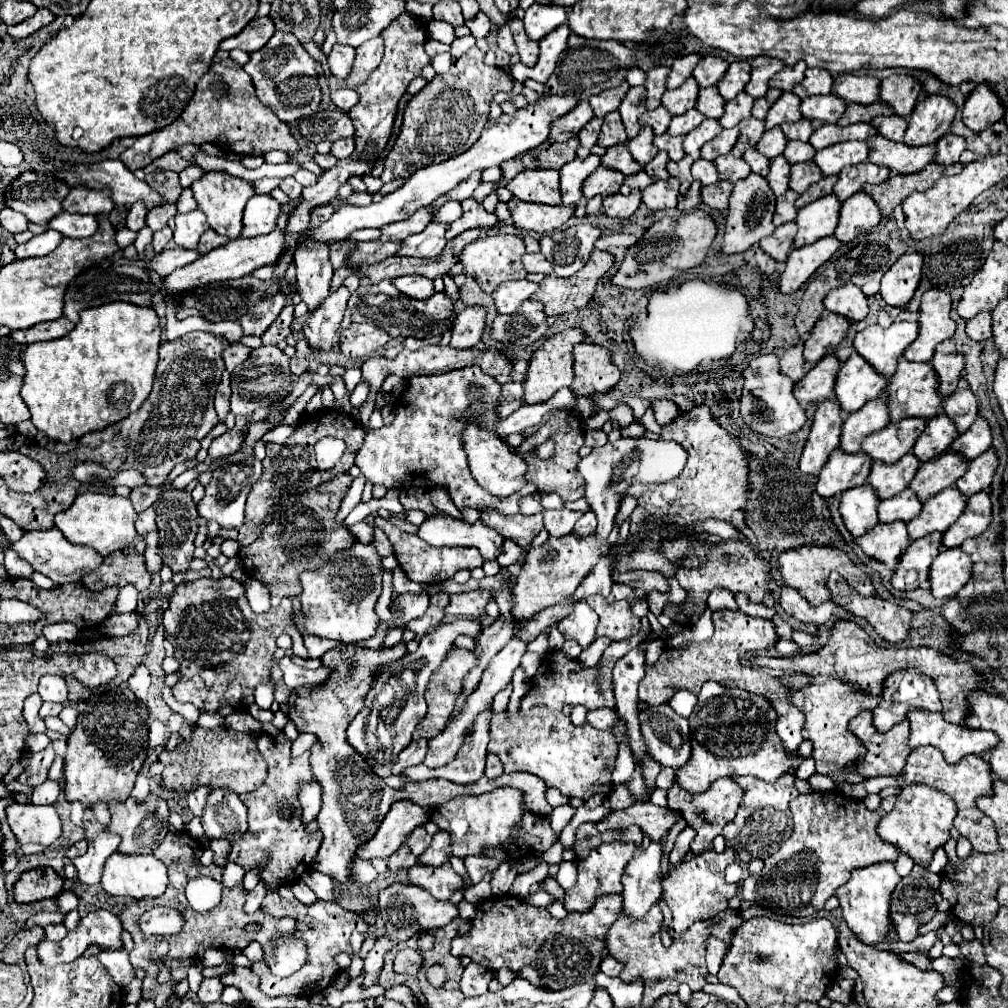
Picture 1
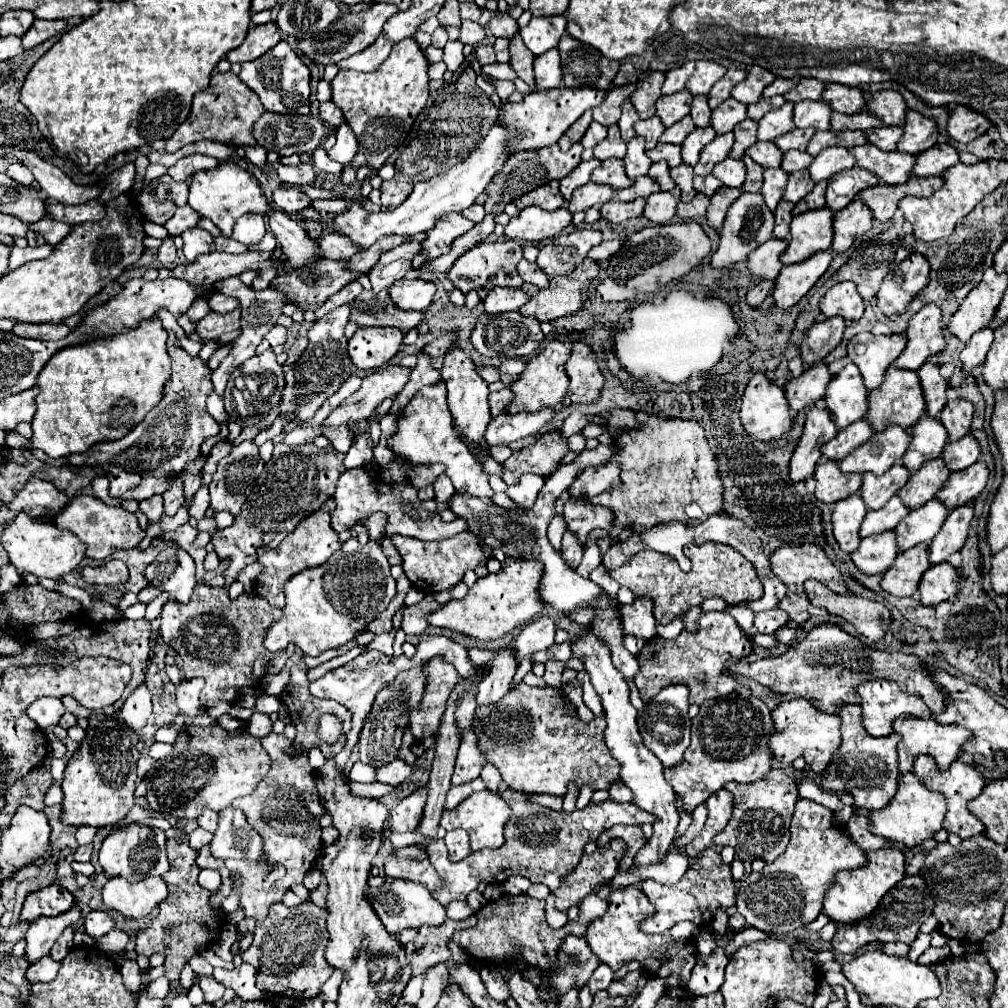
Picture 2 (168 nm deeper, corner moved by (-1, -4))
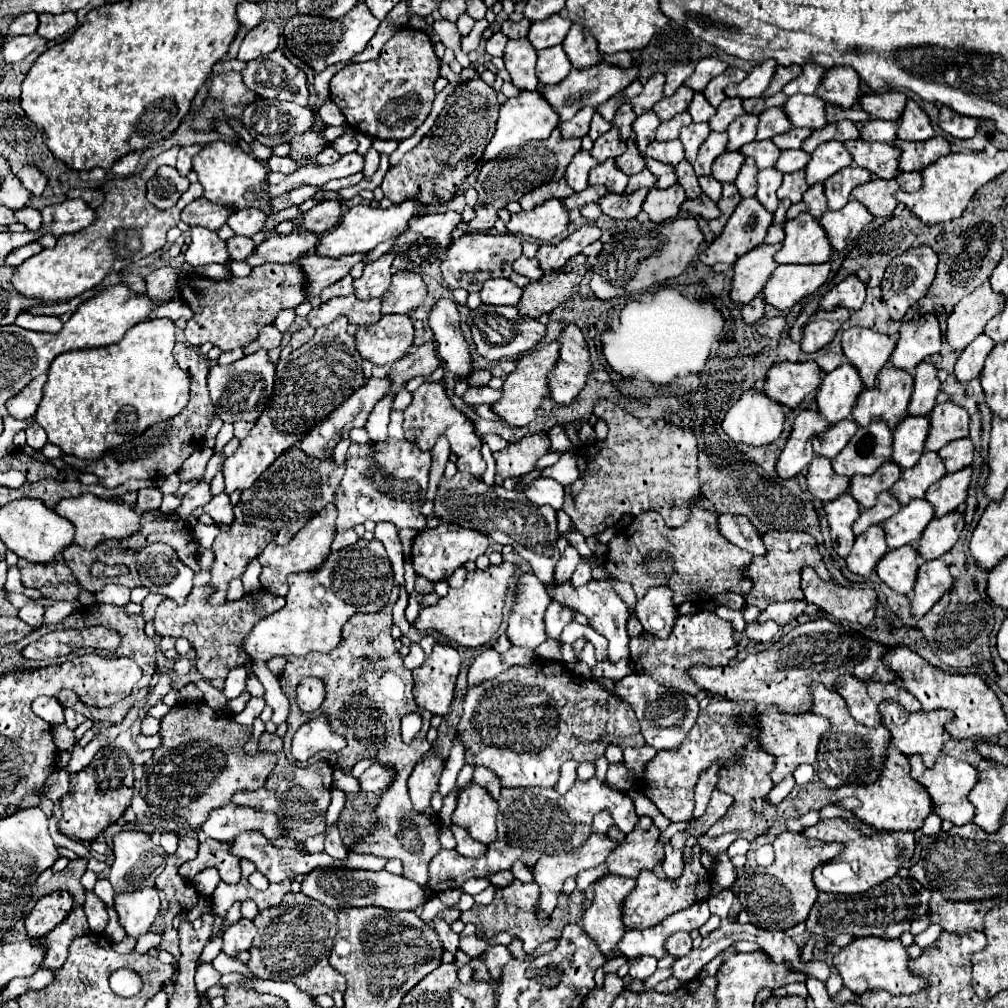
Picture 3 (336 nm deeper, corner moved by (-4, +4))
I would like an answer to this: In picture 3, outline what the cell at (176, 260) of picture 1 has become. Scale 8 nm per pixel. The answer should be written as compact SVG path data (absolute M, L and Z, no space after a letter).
M292 232L288 236L274 234L266 238L262 244L258 244L256 254L252 254L252 258L246 258L246 262L250 266L260 266L268 262L278 262L278 264L298 262L298 258L308 250L312 250L316 242L318 242L318 236L312 232L304 232L304 234Z

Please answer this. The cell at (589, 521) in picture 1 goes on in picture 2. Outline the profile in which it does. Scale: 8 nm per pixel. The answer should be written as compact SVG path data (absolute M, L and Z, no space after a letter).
M567 530L563 534L563 542L561 542L561 550L559 552L561 552L561 558L565 560L565 564L575 570L579 566L579 562L581 562L583 546L579 546L579 540L575 538L575 534Z

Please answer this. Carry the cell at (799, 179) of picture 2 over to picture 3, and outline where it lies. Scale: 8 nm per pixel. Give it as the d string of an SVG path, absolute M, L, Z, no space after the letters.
M798 170L798 172L788 172L784 174L784 182L778 188L778 198L788 198L792 204L800 202L802 194L808 190L808 182L806 182L806 172Z

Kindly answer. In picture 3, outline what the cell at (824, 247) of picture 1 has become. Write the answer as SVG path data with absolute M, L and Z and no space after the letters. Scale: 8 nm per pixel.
M830 262L822 264L780 264L766 282L762 296L778 310L792 308L804 296L816 292L830 274Z

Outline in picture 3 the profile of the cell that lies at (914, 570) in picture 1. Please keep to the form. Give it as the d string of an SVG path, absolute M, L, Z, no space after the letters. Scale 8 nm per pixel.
M914 546L890 550L876 566L876 574L898 594L910 594L918 574L918 558L920 554L914 550Z

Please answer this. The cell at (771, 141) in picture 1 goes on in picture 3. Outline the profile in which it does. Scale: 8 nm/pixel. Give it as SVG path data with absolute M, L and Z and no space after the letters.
M752 140L740 148L744 156L756 160L758 168L772 168L780 156L780 148L772 140Z

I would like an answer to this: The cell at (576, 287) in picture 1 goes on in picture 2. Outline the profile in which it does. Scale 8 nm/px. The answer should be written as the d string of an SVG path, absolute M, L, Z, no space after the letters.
M585 258L573 274L551 278L549 288L539 290L527 304L521 306L523 316L535 316L539 322L553 322L559 316L569 316L581 310L587 300L589 284L597 278L599 266L591 258Z

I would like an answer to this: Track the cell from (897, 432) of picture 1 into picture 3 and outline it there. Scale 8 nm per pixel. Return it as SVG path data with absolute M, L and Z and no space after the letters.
M872 422L852 436L852 442L832 460L832 468L842 476L874 474L888 460L892 460L892 430L886 422Z

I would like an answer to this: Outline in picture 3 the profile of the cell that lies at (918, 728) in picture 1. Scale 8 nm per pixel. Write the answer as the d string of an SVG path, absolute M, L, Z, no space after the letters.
M882 702L880 704L880 714L882 714L882 724L892 734L892 746L896 750L900 750L906 756L918 752L918 754L922 754L926 766L934 766L938 754L942 752L944 742L948 740L946 724L952 722L952 712L948 712L948 710L932 710L932 712L920 710L920 712L912 714L908 710L904 710L898 702Z

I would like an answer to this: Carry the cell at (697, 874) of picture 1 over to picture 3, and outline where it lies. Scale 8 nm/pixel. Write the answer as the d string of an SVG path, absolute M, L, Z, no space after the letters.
M696 844L692 848L692 858L684 858L684 872L678 880L668 880L668 878L658 878L652 870L642 870L640 876L636 878L636 888L634 892L626 898L624 902L624 924L630 930L646 930L656 924L660 924L664 918L670 914L688 908L690 904L696 902L696 886L700 880L710 882L710 874L700 862L702 858L702 848Z

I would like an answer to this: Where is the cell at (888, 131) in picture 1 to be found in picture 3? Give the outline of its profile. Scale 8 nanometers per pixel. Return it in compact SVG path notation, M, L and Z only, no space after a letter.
M868 120L858 124L860 136L864 142L888 142L892 144L896 140L898 122L886 122L886 120Z

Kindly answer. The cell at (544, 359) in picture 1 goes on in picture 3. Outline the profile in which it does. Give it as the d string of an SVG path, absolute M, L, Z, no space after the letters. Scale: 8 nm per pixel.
M550 342L546 346L542 346L540 350L534 350L530 354L524 354L518 360L518 366L512 374L506 376L504 380L504 396L492 404L492 410L502 416L510 426L526 426L528 422L532 422L536 418L536 412L540 410L544 398L548 398L548 374L552 372L552 366L556 366L556 358L560 356L560 344L558 342Z

